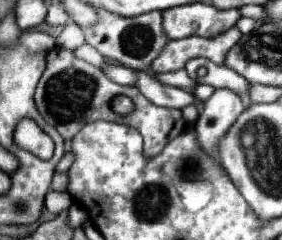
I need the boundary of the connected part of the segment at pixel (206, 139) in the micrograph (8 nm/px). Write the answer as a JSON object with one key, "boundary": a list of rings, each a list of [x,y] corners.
{"boundary":[[[216,90],[204,104],[204,110],[200,112],[198,120],[194,122],[194,130],[198,134],[200,146],[212,154],[218,156],[216,144],[220,138],[228,132],[228,128],[236,122],[236,118],[242,114],[244,104],[232,90]]]}

